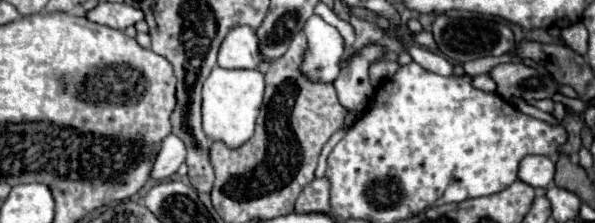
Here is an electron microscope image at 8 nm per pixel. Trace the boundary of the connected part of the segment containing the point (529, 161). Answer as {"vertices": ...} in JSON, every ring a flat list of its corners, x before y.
{"vertices":[[528,155,520,161,520,171,518,171,518,179,532,185,532,187,548,187,554,181,554,163,548,157,536,157,536,155]]}

